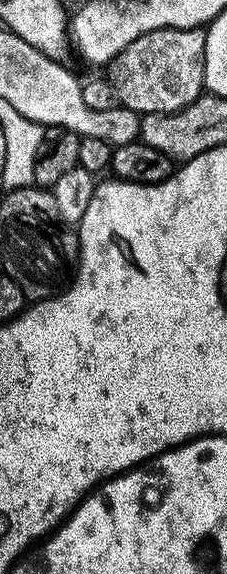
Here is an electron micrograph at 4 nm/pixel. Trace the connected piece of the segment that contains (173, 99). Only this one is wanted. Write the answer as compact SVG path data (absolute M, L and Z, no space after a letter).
M160 28L132 41L108 65L117 102L137 115L172 114L192 104L203 92L205 30Z

